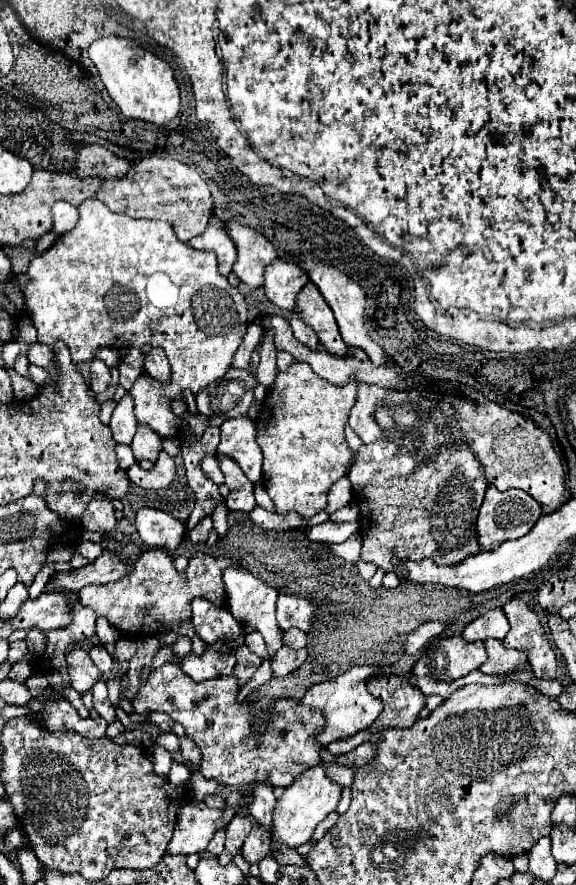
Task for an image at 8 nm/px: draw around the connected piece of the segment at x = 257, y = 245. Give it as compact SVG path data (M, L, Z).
M228 222L224 228L238 252L232 272L248 286L262 286L266 266L278 258L276 248L250 226Z

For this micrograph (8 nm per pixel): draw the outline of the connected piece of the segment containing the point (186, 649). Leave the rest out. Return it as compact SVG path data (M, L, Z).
M186 636L179 637L176 642L169 646L180 657L185 657L192 651L191 640Z

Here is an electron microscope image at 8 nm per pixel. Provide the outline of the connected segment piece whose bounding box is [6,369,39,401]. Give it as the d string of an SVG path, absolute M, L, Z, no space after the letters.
M6 369L12 382L14 396L20 401L29 400L34 397L38 391L39 386L32 380L20 376L14 369Z

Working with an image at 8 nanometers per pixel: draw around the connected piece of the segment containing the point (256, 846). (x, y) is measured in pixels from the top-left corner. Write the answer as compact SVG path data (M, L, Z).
M254 826L242 846L242 856L248 864L258 864L270 854L270 840L266 838L266 830Z

